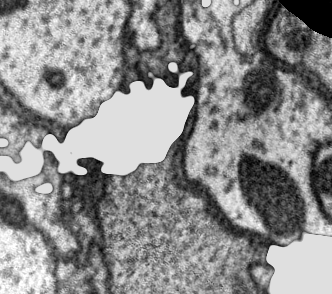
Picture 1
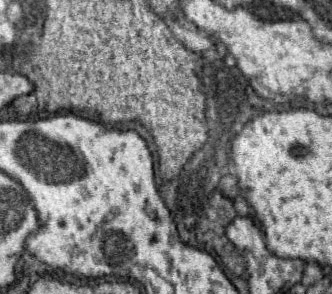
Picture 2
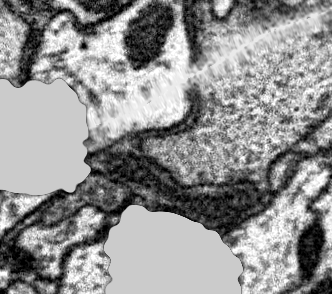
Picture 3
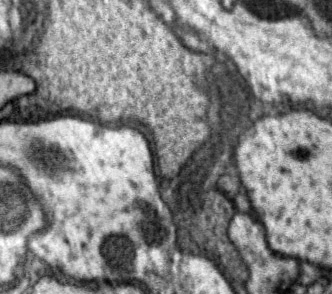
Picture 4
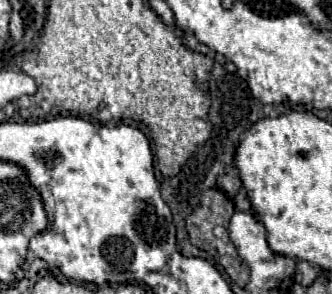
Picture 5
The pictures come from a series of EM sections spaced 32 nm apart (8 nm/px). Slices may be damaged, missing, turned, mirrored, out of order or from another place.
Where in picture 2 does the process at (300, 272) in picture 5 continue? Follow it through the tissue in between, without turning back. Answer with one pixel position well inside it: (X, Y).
(313, 273)

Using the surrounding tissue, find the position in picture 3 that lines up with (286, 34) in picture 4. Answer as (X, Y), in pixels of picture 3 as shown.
(286, 264)

